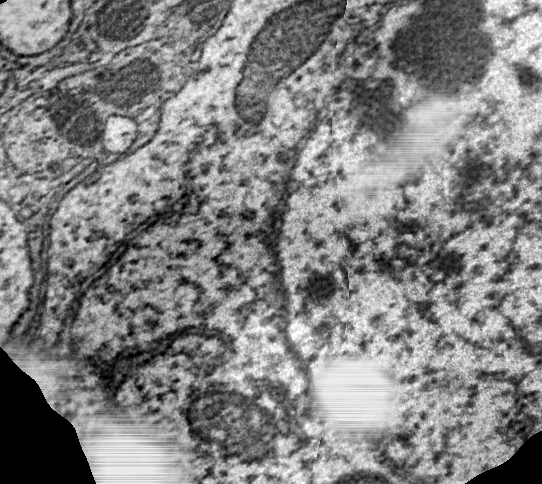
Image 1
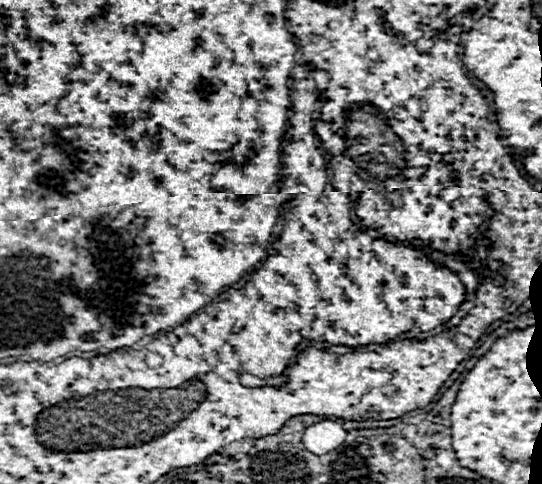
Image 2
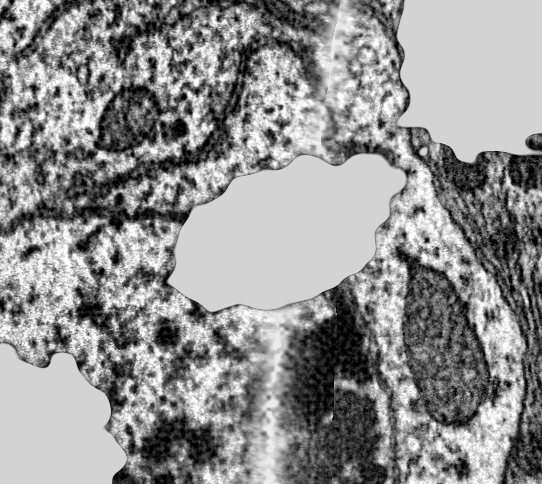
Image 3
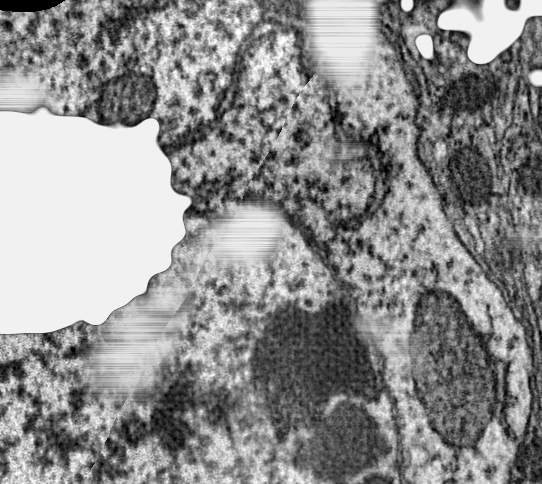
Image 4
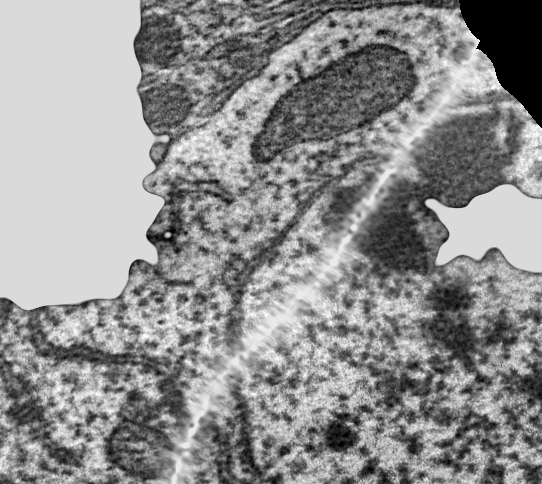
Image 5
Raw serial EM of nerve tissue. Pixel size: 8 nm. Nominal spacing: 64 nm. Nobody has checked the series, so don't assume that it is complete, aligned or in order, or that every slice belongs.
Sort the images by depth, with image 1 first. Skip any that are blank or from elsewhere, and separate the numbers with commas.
1, 2, 5, 3, 4

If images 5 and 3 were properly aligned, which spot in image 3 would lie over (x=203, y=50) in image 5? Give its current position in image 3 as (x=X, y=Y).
(x=511, y=210)

